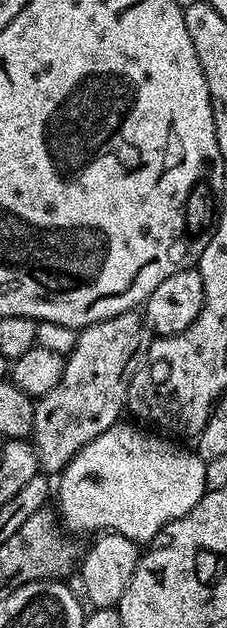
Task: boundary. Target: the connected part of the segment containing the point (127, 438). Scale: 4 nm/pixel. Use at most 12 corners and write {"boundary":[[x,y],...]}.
{"boundary":[[132,421],[54,487],[65,532],[148,545],[209,490],[195,450]]}

